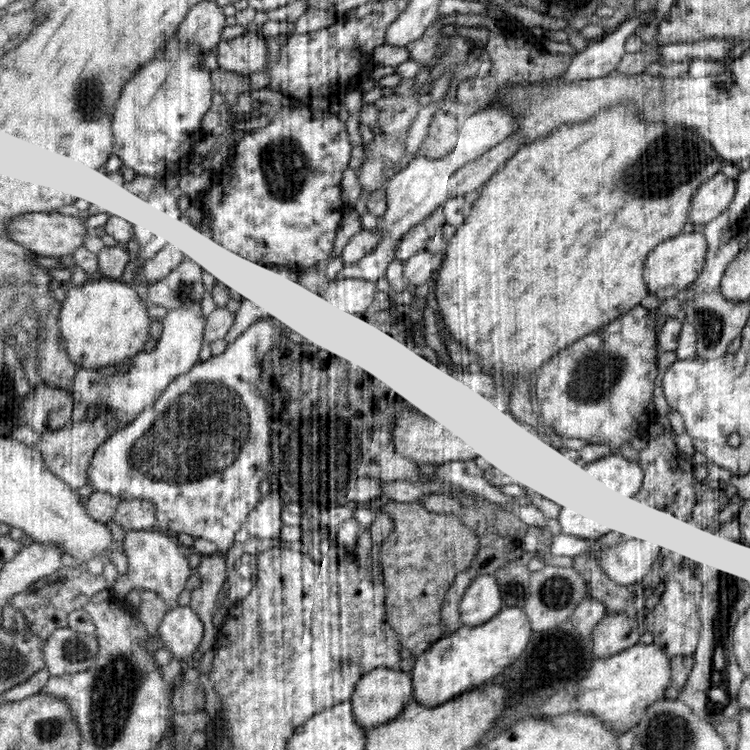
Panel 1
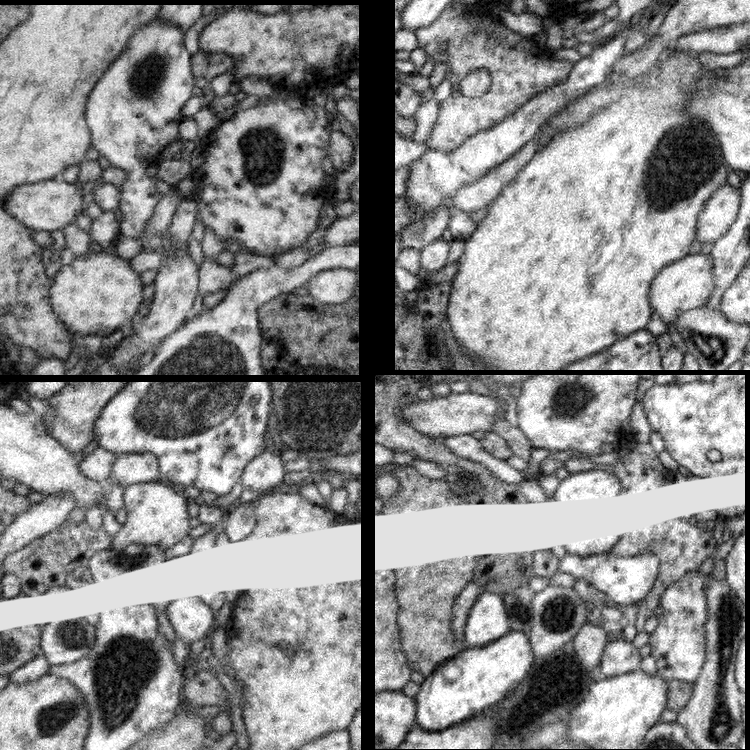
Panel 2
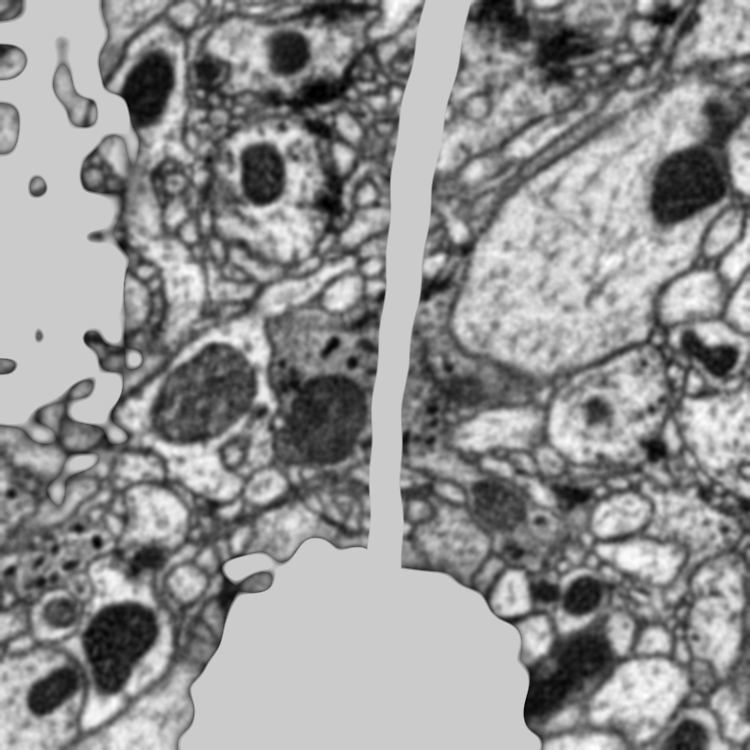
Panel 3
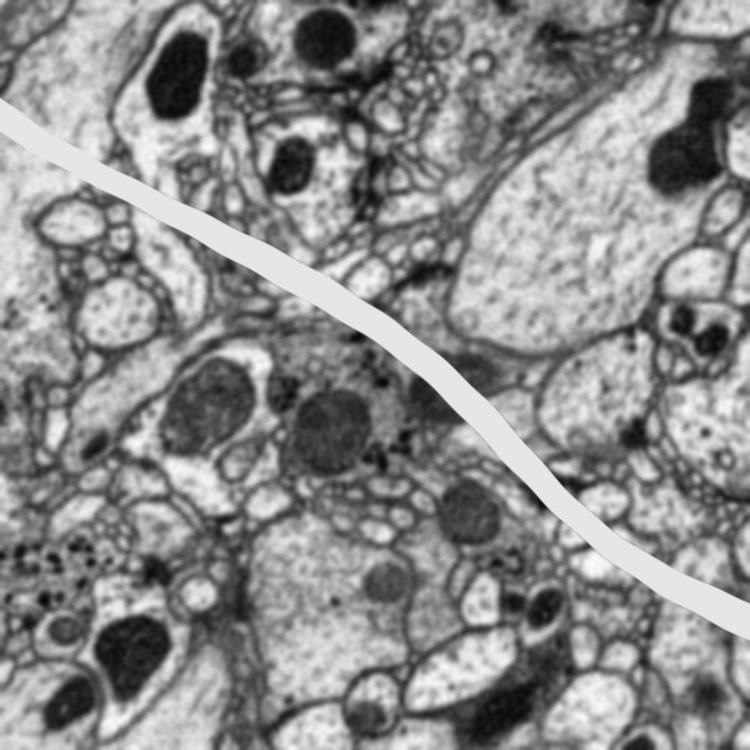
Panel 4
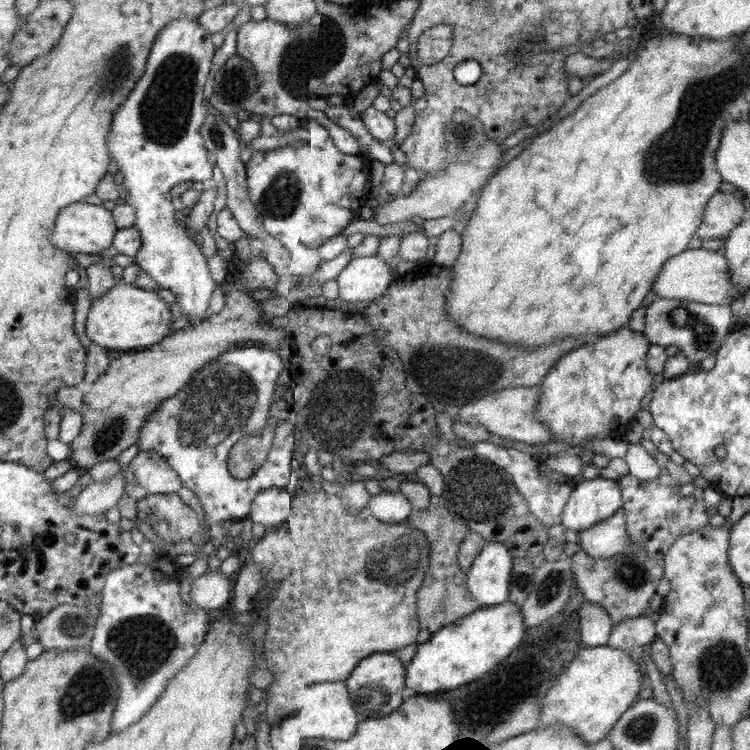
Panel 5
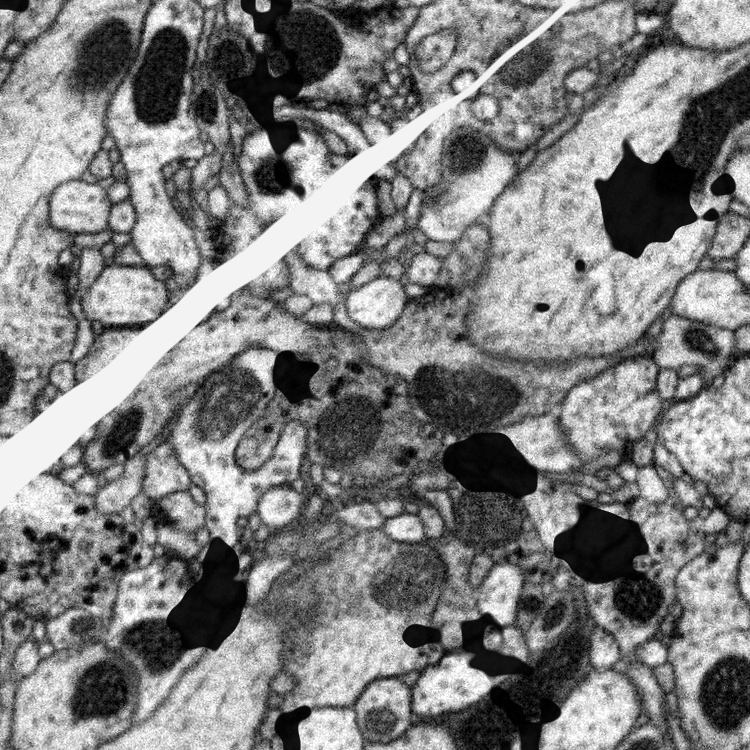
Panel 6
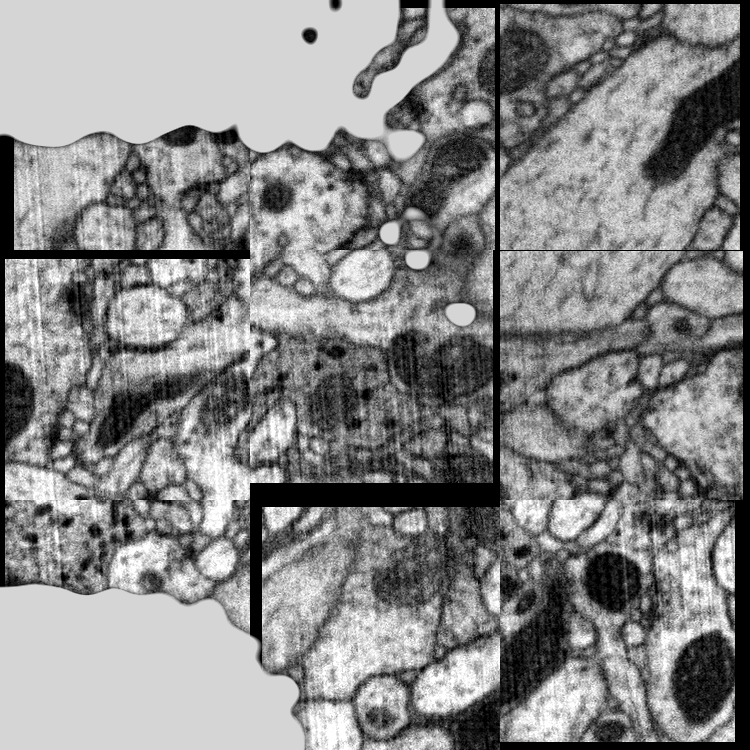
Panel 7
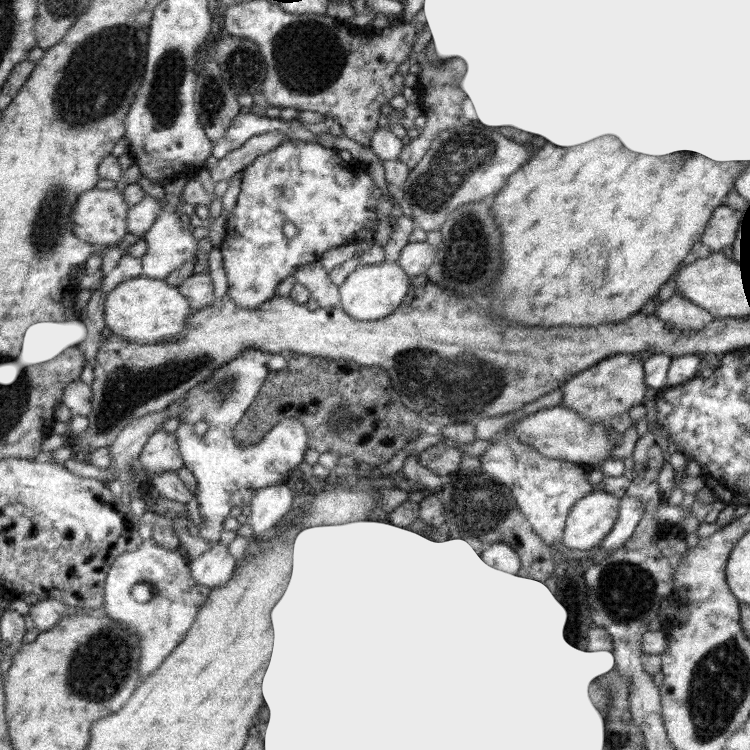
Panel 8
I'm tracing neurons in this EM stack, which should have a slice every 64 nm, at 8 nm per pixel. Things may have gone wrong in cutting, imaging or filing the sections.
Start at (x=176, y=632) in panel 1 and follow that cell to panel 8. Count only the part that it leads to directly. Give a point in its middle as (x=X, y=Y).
(x=217, y=566)

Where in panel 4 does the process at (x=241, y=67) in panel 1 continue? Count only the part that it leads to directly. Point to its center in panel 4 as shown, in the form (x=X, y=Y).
(x=325, y=45)

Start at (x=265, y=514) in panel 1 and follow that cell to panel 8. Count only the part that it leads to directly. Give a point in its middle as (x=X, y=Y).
(x=271, y=504)

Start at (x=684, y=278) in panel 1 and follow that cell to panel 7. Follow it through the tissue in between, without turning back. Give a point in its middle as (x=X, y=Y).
(x=707, y=286)

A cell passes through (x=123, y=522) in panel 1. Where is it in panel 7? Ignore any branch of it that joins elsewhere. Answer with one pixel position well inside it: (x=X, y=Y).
(x=164, y=467)

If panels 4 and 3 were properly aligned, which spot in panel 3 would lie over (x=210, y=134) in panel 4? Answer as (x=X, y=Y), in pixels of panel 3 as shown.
(x=182, y=145)

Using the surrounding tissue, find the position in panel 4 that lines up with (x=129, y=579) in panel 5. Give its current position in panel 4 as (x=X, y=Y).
(x=118, y=583)

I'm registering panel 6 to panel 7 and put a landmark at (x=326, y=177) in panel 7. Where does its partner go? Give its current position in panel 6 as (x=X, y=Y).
(x=323, y=159)

